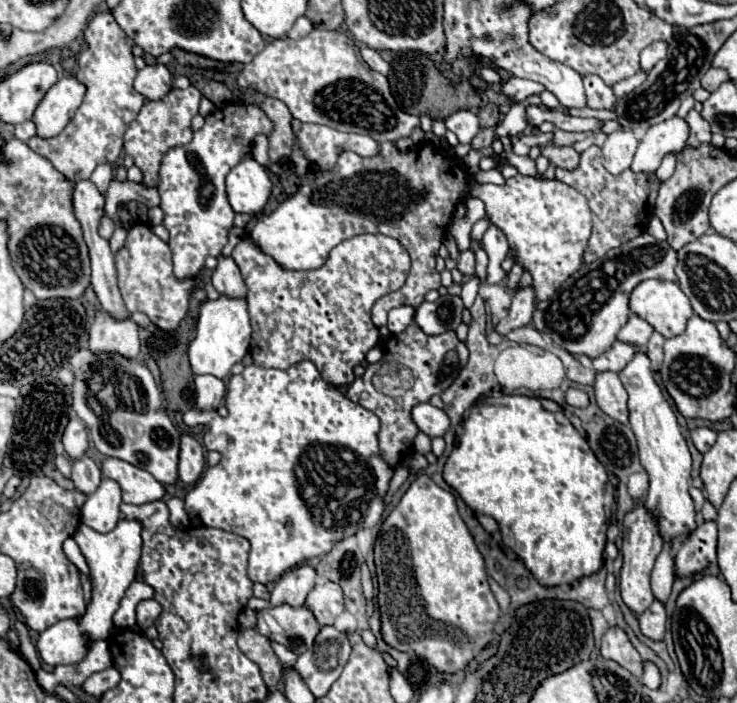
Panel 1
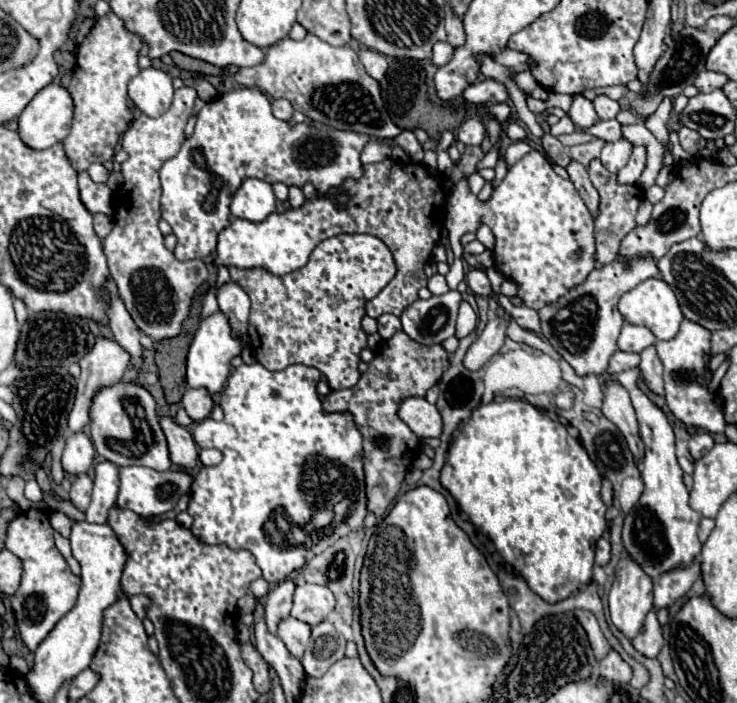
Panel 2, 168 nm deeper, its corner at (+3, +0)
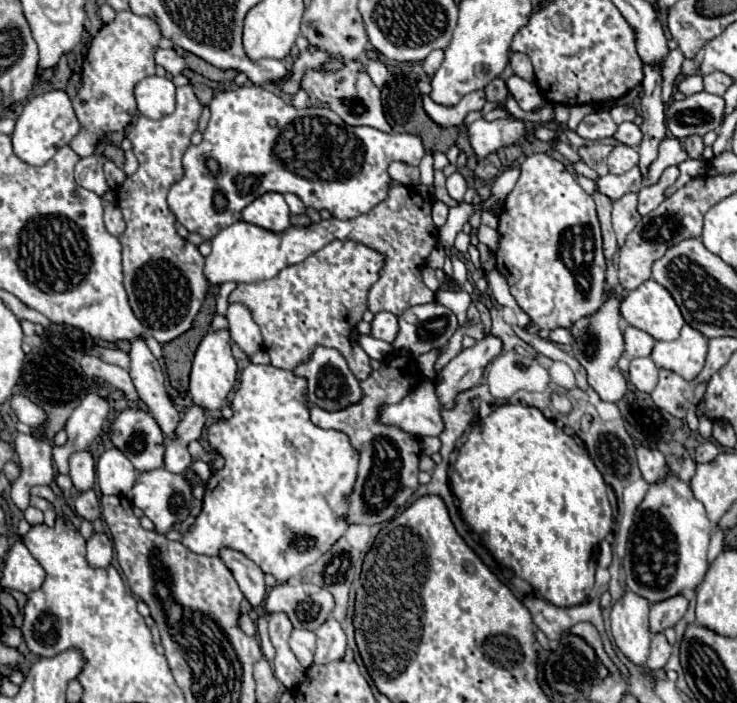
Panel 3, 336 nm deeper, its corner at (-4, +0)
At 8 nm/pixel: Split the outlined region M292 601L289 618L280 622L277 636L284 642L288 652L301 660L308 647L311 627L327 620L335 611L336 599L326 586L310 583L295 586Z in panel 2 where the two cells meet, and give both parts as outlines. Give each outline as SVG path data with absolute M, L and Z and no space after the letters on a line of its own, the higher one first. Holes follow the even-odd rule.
M311 583L295 586L292 601L289 617L296 618L310 627L327 620L327 617L335 611L334 593L326 586Z
M289 617L278 625L277 636L284 642L288 652L297 660L301 660L308 647L311 627L304 622L300 622L300 620L296 620L296 618Z

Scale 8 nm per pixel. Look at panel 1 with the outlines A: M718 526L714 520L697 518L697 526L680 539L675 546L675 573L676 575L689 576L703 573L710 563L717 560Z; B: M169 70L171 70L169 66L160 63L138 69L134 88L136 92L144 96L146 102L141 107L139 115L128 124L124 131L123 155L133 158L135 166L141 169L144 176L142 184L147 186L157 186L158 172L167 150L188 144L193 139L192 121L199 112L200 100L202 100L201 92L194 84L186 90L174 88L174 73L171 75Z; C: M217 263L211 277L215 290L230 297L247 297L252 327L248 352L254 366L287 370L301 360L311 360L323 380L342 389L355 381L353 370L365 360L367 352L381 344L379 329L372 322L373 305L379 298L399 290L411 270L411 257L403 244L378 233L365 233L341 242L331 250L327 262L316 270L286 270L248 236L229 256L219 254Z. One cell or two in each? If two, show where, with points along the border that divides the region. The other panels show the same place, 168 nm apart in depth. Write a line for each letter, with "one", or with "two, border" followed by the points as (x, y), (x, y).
A: one
B: two, border (173, 88), (158, 99), (146, 100)
C: two, border (230, 255), (240, 272), (246, 296)

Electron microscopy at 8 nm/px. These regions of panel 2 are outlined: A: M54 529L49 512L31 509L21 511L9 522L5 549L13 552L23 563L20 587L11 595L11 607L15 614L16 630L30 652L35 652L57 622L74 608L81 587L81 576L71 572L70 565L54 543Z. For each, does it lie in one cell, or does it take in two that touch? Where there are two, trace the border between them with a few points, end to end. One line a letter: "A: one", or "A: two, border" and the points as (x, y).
A: one

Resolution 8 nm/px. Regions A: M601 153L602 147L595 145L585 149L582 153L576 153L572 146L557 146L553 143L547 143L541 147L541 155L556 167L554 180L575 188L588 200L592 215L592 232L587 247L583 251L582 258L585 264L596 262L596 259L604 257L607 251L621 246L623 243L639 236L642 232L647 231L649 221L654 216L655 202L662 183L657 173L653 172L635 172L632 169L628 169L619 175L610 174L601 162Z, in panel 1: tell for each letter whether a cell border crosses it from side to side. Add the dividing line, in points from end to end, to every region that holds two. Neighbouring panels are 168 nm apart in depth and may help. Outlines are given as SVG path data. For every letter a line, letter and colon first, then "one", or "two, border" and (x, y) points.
A: two, border (580, 153), (578, 164), (571, 169), (556, 167)

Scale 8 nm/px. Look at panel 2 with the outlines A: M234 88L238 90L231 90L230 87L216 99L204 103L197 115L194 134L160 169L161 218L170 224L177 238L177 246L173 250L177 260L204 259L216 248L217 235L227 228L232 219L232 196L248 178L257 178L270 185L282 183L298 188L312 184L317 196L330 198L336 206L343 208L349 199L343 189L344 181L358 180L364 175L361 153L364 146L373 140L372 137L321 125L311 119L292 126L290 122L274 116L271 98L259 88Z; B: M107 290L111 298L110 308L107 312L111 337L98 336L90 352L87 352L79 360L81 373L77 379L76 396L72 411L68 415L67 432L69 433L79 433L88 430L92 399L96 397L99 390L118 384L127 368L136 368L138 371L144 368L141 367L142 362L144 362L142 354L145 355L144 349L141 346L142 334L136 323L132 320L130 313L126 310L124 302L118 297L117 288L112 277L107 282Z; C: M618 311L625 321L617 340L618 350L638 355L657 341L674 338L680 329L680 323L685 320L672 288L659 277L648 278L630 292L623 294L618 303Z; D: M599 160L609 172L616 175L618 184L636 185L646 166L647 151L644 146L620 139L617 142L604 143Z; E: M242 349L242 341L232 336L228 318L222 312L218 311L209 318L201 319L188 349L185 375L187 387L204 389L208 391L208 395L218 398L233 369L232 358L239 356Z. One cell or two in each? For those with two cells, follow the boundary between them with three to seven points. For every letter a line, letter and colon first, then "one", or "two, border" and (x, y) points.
A: one
B: two, border (110, 337), (127, 353), (129, 358), (127, 367)
C: two, border (625, 322), (643, 325), (657, 340)
D: two, border (633, 145), (627, 162), (616, 174)
E: one

